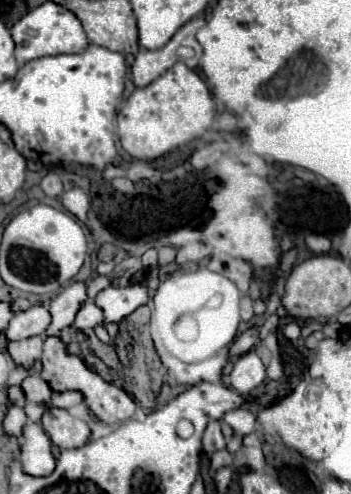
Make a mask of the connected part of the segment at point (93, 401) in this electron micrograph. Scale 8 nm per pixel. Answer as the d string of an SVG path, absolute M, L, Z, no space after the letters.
M47 336L47 338L45 338L41 362L43 362L41 378L49 384L49 388L51 388L55 394L67 392L67 390L77 390L77 392L81 392L81 394L83 394L83 400L85 400L85 404L87 404L87 408L89 408L89 412L91 412L95 418L99 418L101 428L95 428L93 430L93 436L91 436L86 444L93 442L93 440L99 440L99 438L103 438L103 436L109 436L109 434L111 434L110 425L111 432L113 432L115 428L119 428L119 426L121 426L123 422L127 422L127 420L143 422L151 412L155 412L155 410L143 408L139 403L135 402L123 388L105 382L97 372L93 372L93 370L83 362L83 358L71 356L71 354L67 352L67 346L63 344L63 340L61 340L59 336Z

